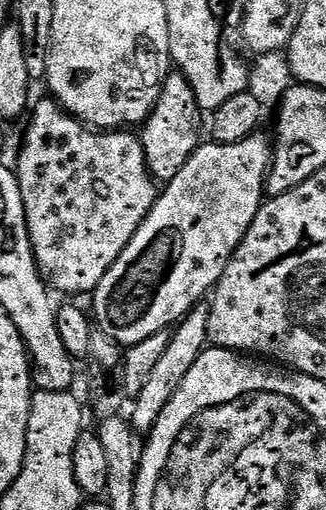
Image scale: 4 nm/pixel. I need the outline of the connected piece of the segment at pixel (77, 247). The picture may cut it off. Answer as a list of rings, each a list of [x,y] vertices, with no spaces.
[[[36,101],[30,111],[27,143],[19,154],[17,165],[27,231],[35,262],[48,287],[63,294],[90,295],[101,284],[105,272],[113,268],[117,256],[125,252],[129,240],[133,240],[137,228],[141,228],[148,212],[154,208],[157,183],[147,167],[143,140],[138,133],[126,129],[96,130],[76,120],[58,102],[46,101]]]

